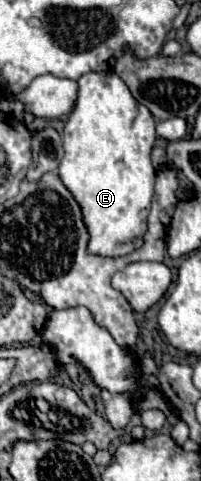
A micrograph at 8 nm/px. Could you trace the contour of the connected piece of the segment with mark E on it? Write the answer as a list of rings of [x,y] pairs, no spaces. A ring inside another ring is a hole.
[[[112,71],[86,73],[78,79],[78,85],[80,89],[76,107],[62,131],[64,159],[58,167],[58,175],[82,209],[82,219],[86,221],[86,229],[90,233],[90,241],[86,247],[88,253],[100,257],[124,257],[126,253],[140,249],[142,237],[146,235],[146,219],[150,213],[156,181],[156,171],[150,163],[150,151],[156,141],[156,121],[152,113],[132,97],[128,85]]]

